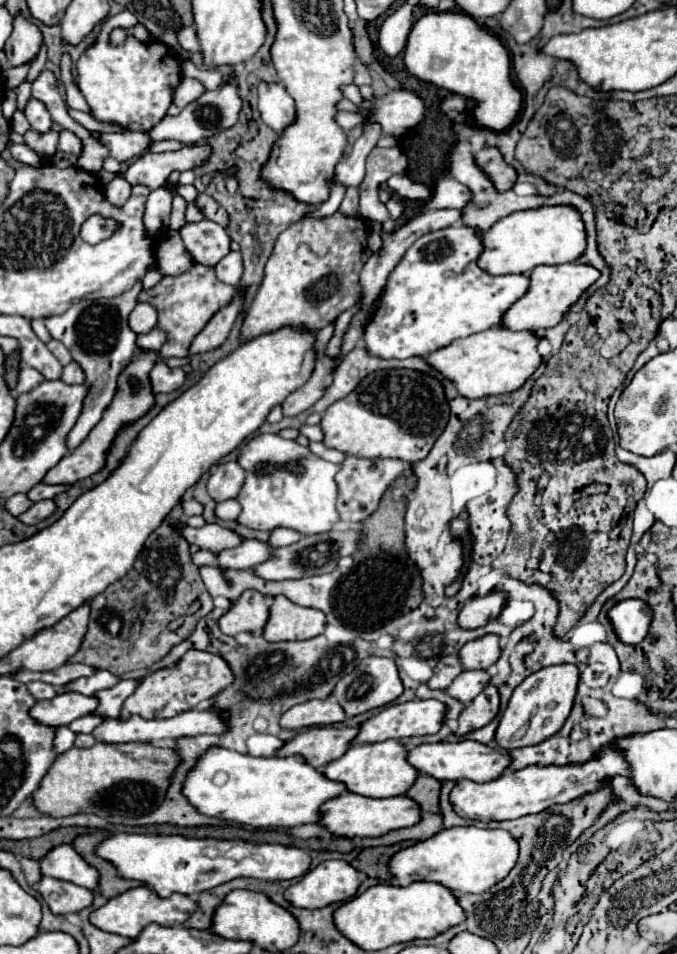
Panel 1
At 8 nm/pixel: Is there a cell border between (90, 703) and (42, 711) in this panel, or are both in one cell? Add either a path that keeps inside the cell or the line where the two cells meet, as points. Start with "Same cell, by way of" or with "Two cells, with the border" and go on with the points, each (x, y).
Same cell, by way of (66, 707)

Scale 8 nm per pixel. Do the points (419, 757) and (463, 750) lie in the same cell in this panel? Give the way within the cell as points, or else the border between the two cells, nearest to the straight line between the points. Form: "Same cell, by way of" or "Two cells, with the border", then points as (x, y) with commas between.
Same cell, by way of (422, 758)

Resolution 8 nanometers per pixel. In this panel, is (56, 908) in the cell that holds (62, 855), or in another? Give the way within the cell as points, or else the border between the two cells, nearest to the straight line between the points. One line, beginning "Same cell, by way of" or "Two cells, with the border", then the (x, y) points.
Two cells, with the border (44, 875), (50, 876), (51, 878), (56, 878), (57, 880), (72, 882), (77, 886), (82, 886), (93, 891)

